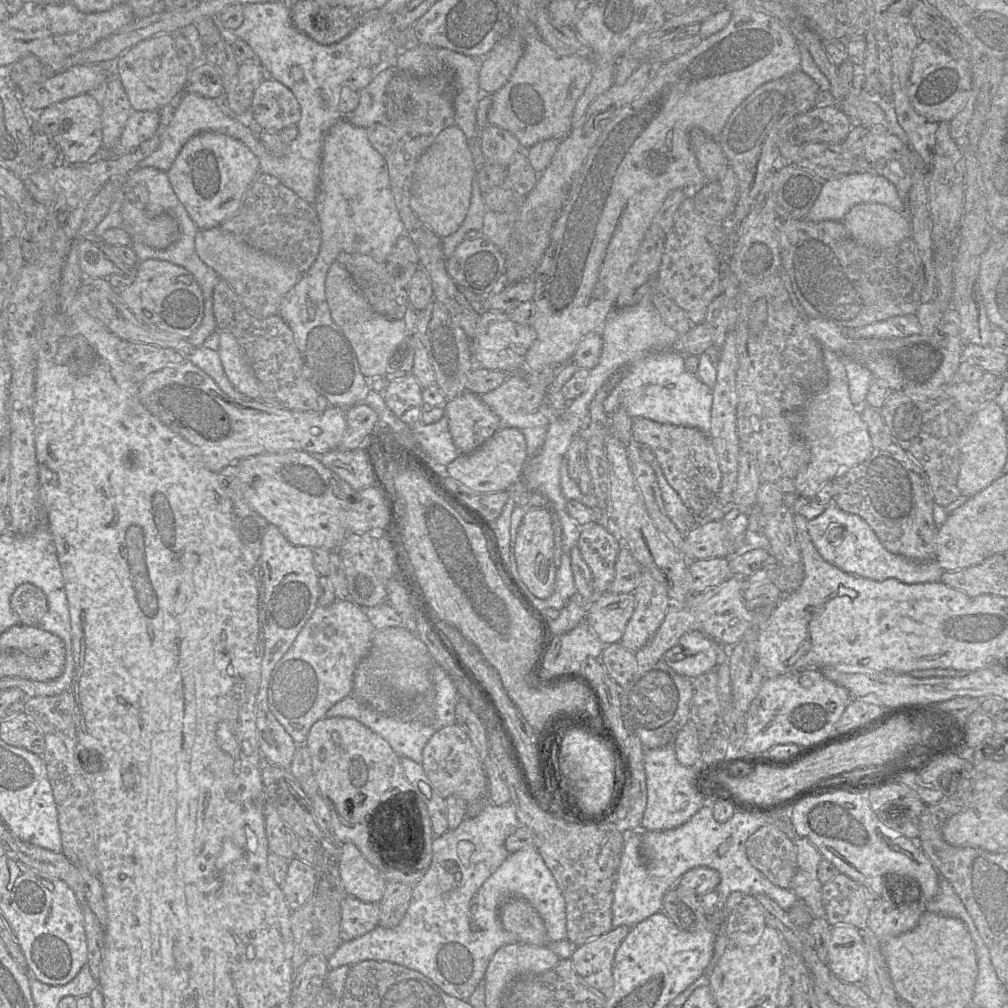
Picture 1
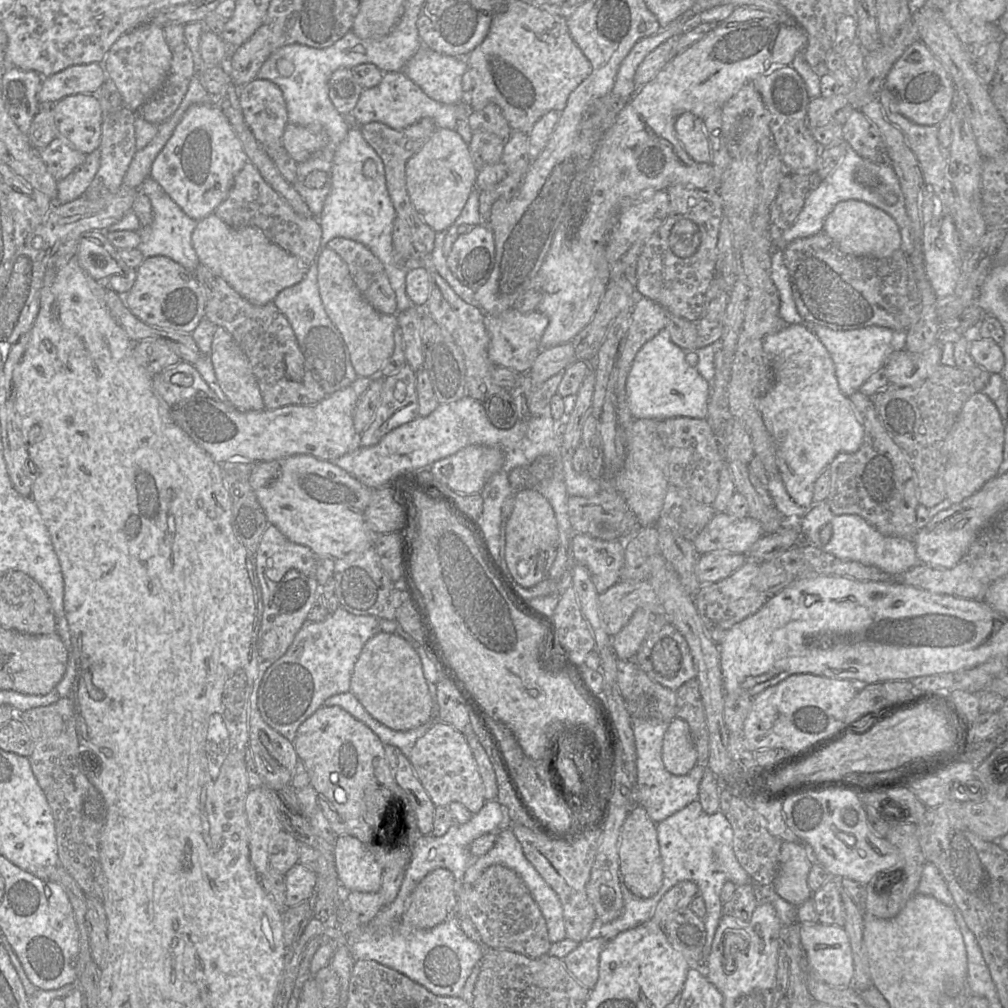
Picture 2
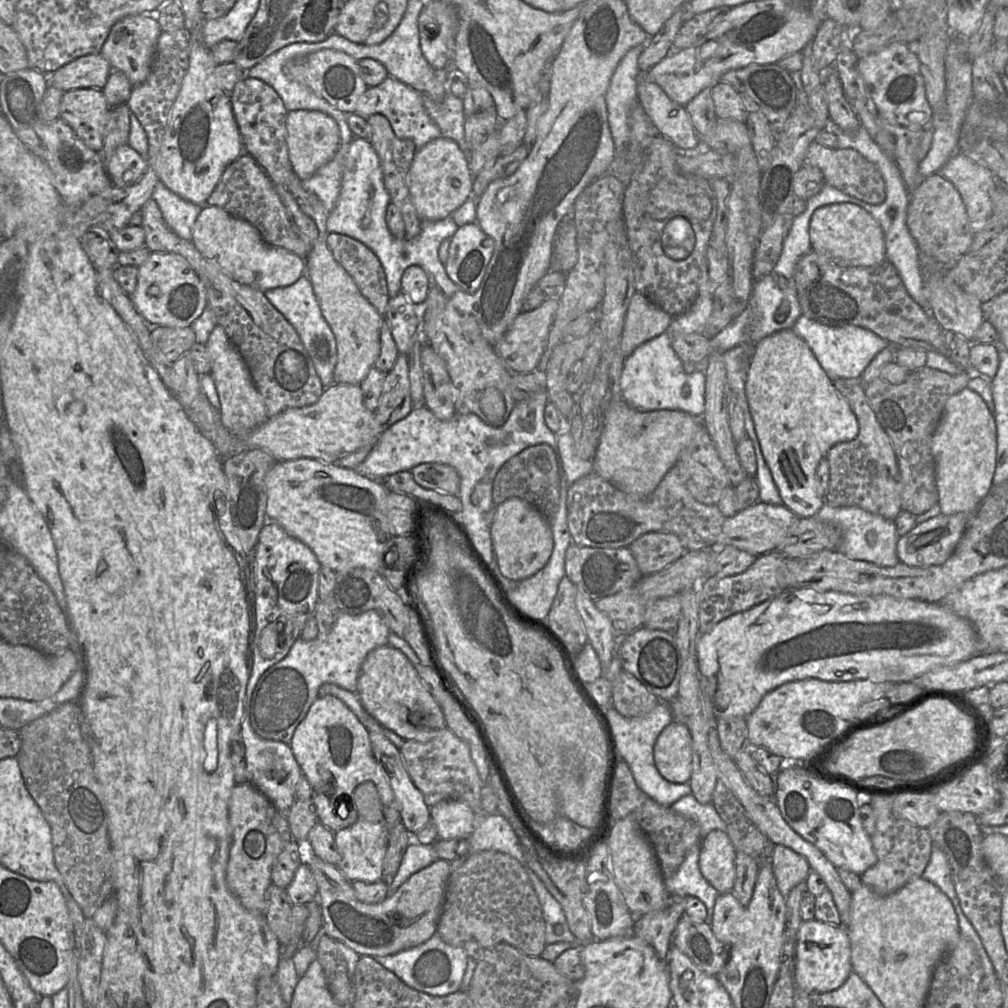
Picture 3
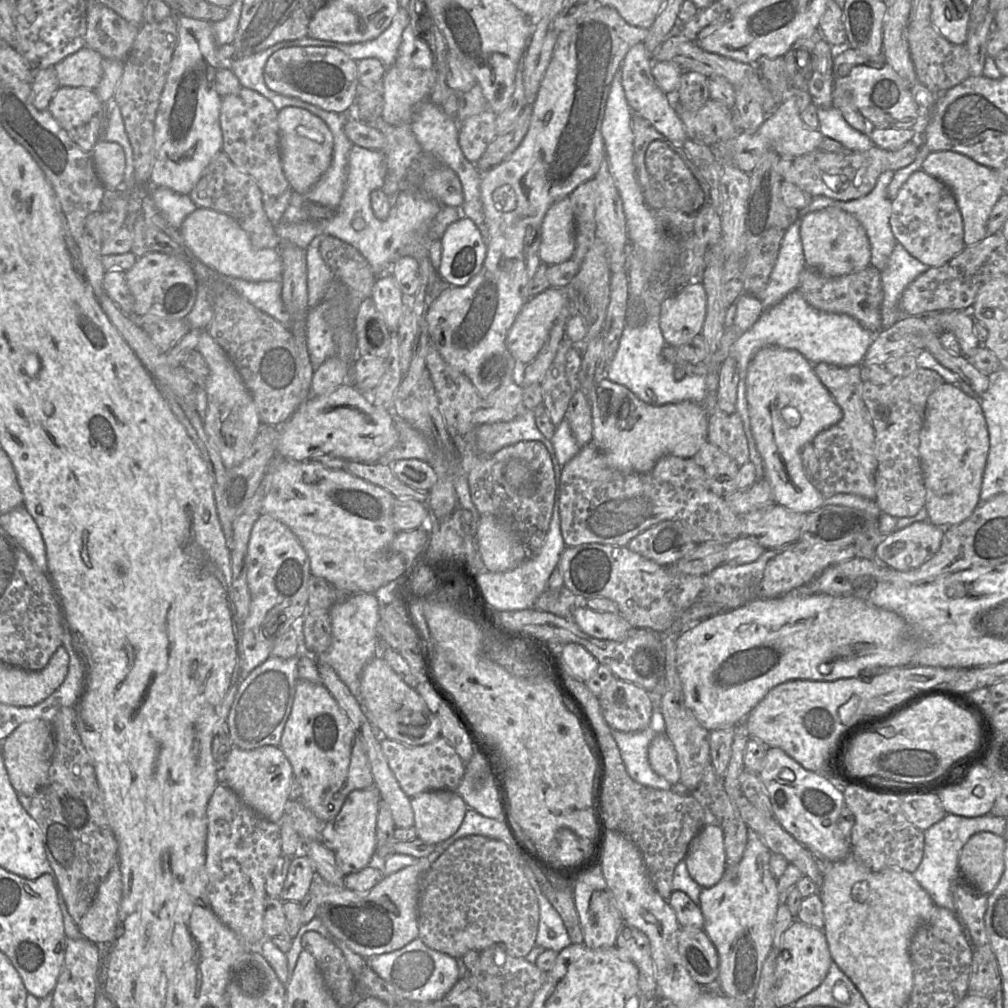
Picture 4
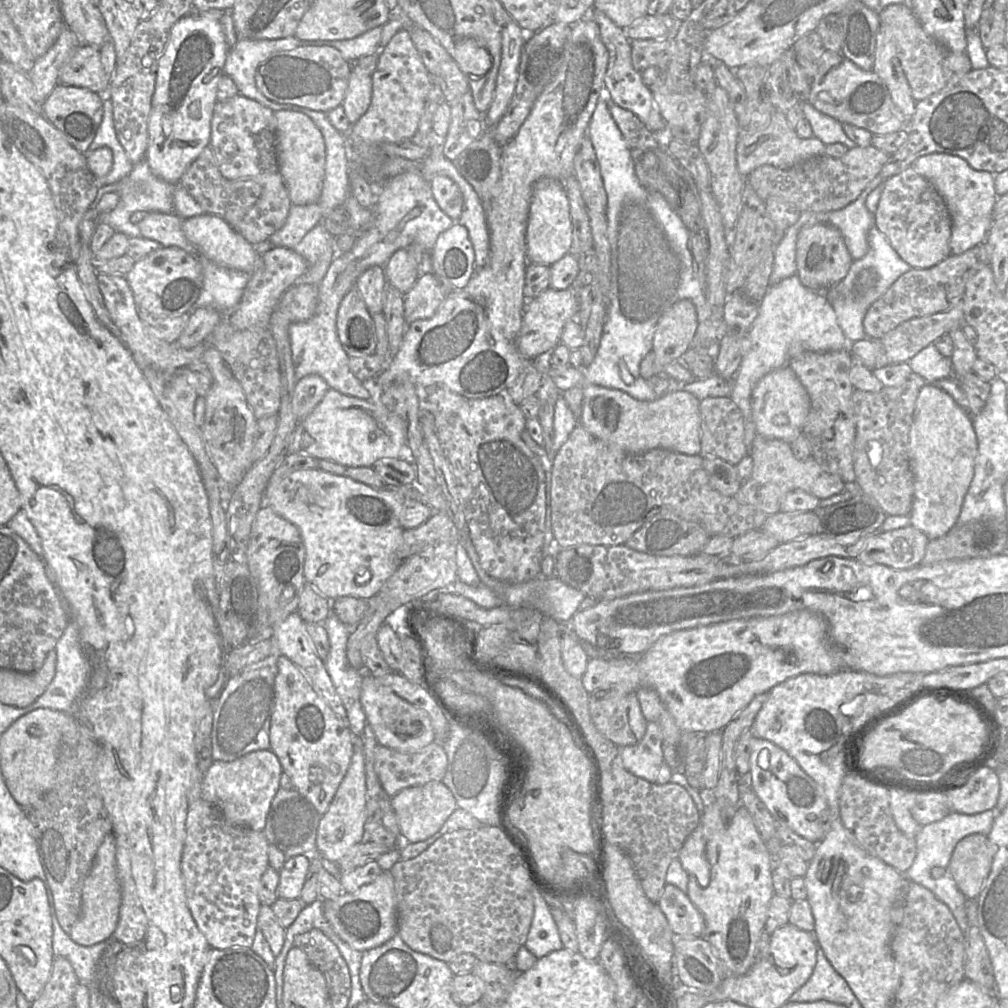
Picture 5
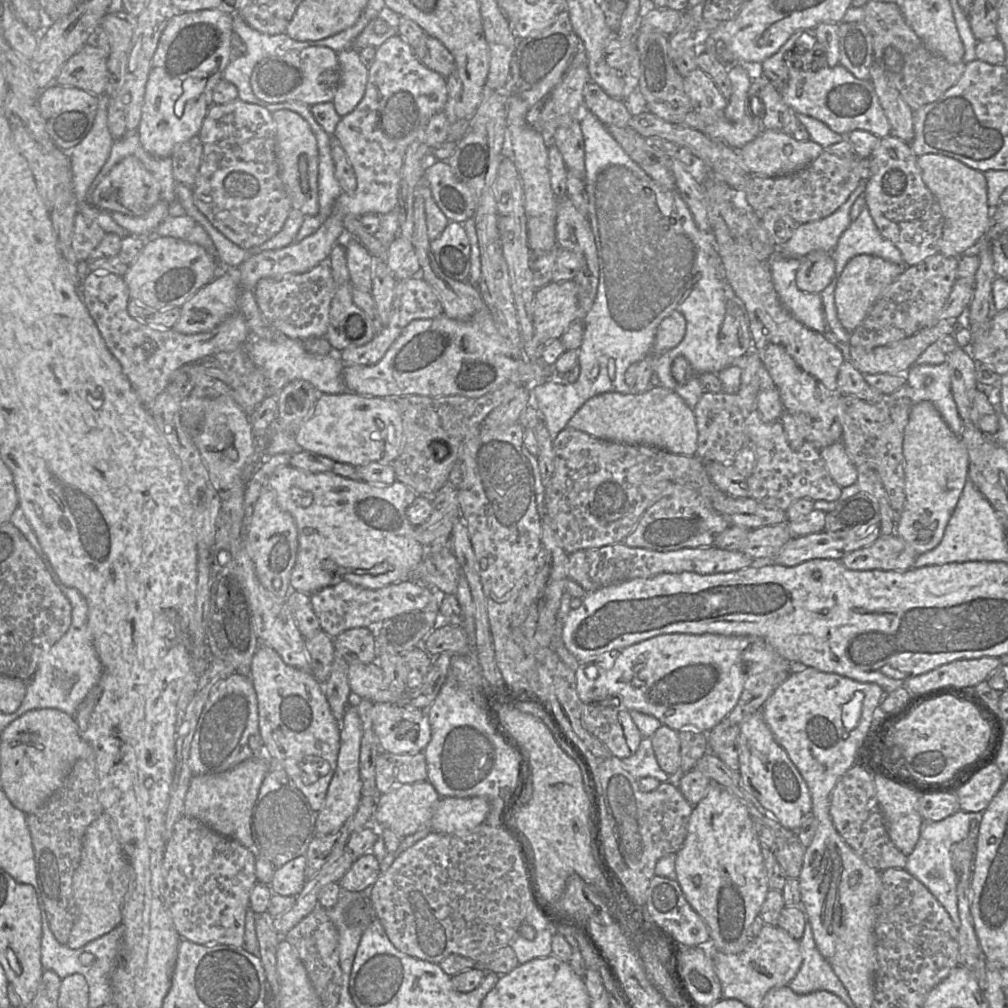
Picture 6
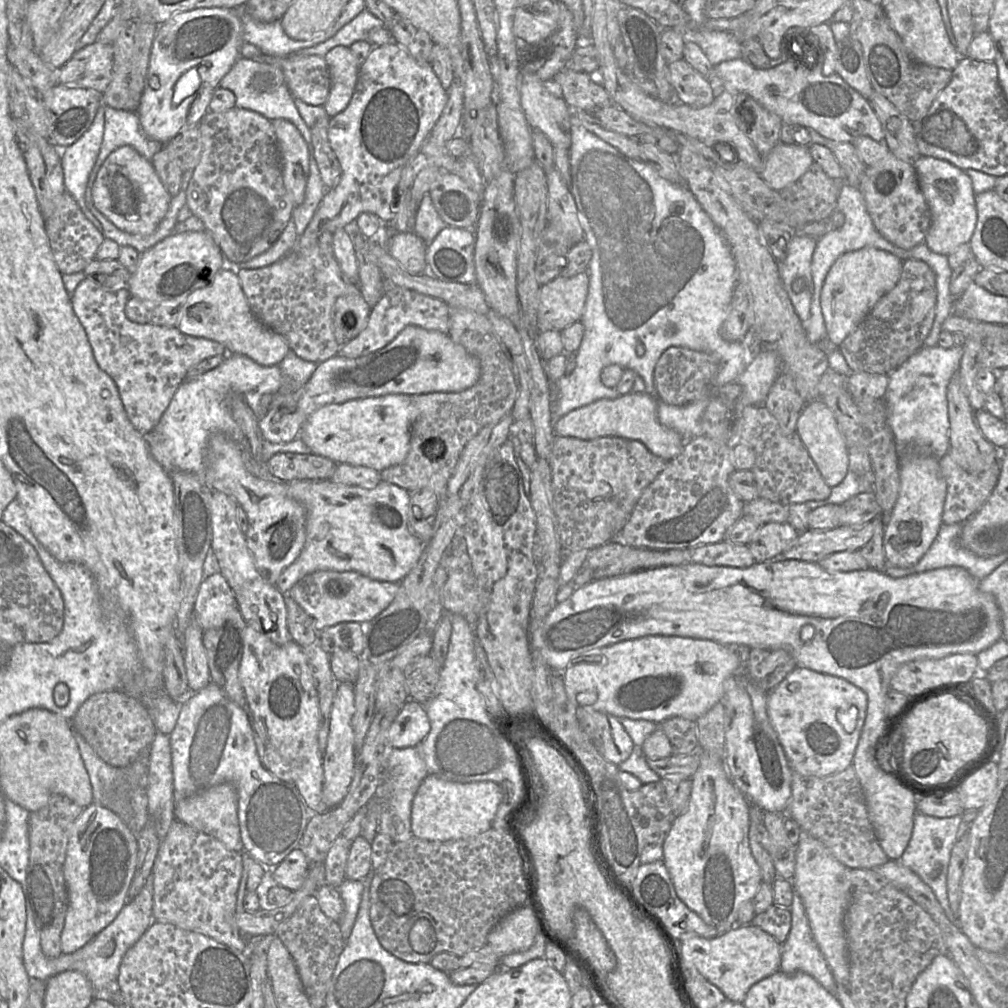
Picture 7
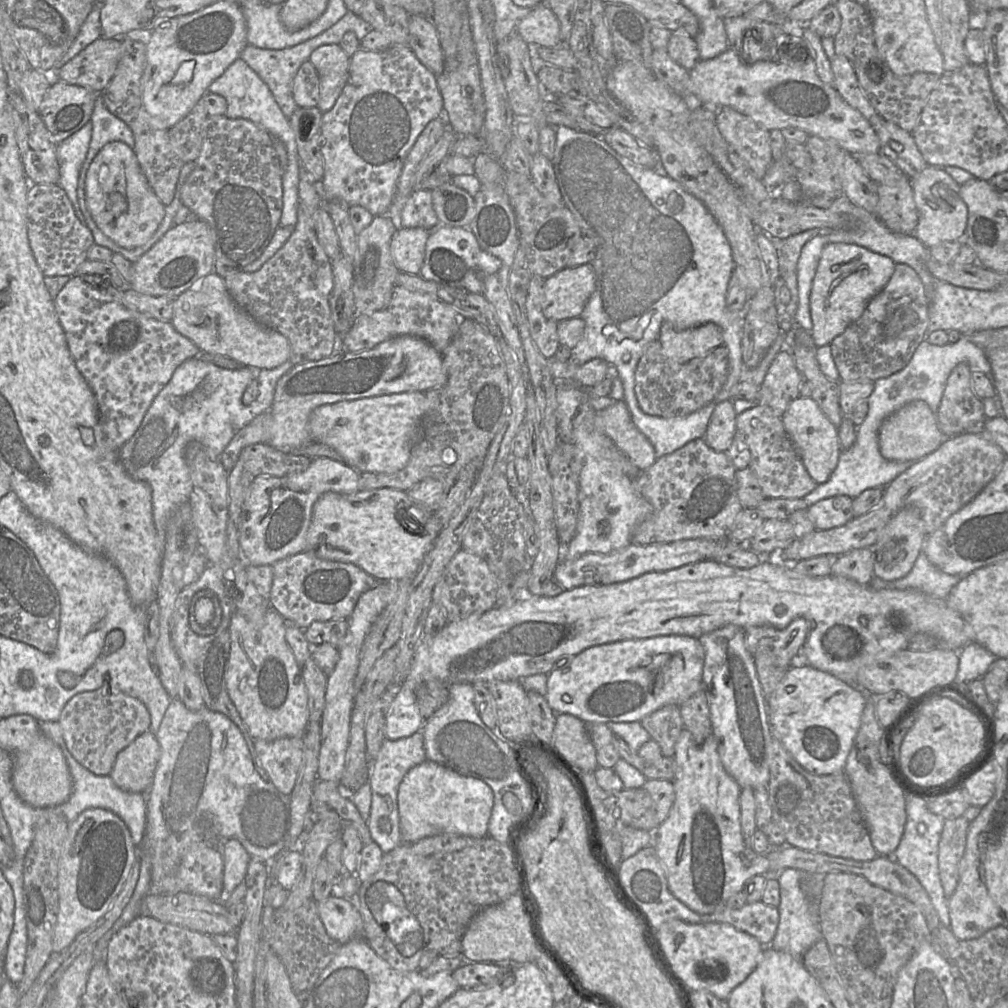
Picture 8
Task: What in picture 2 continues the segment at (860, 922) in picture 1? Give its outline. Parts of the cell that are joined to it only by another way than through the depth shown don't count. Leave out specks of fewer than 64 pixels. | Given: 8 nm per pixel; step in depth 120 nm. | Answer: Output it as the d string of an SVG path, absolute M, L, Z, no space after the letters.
M832 878L812 898L820 923L844 927L845 912L840 896L840 880Z

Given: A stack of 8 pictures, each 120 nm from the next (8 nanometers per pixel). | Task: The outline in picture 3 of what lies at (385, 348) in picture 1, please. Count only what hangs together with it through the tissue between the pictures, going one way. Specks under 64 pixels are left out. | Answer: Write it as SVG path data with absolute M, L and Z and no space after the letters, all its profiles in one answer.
M319 236L307 258L306 272L319 302L322 316L335 339L337 362L333 371L335 384L359 385L373 367L380 353L380 329L384 316L367 301L352 277L335 260L326 240Z

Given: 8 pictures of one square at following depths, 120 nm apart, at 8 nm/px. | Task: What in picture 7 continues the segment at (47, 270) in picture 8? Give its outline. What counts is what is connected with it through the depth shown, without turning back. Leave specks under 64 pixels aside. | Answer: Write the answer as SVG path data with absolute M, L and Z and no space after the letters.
M68 191L55 199L55 209L45 219L45 230L55 263L62 274L83 271L95 259L95 253L105 238L102 232L85 217Z

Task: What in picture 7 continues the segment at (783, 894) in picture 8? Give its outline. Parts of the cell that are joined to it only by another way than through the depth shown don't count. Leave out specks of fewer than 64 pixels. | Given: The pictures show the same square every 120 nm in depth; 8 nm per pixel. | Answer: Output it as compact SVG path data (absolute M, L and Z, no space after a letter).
M795 889L789 910L791 929L786 941L781 945L780 970L786 974L807 973L835 995L837 983L813 937L805 907Z

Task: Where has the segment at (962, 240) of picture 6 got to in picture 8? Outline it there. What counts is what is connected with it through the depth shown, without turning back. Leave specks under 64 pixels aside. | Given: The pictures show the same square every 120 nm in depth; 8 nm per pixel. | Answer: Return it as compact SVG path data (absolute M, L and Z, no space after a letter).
M928 165L917 176L910 178L919 213L914 235L928 248L944 242L962 241L967 226L968 208L960 196L960 185L943 168Z

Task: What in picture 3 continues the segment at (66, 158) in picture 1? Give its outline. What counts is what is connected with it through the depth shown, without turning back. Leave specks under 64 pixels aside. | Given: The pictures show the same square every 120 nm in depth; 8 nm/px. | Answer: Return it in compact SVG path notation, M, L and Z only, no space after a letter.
M81 88L64 92L59 118L91 150L100 151L107 120L108 103L102 89Z

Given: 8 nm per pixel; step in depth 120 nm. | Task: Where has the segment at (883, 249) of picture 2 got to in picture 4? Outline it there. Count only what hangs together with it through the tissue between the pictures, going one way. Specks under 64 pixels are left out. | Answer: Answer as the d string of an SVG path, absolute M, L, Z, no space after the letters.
M829 207L808 214L800 233L806 266L824 276L840 277L871 266L871 246L864 227L842 209Z

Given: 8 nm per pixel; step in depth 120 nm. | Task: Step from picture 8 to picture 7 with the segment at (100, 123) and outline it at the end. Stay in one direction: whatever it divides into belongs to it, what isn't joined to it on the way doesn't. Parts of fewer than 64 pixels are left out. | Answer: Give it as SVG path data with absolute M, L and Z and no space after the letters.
M104 107L105 125L103 140L96 163L89 175L87 186L92 186L106 158L117 148L128 145L133 147L142 157L151 161L161 148L162 143L151 139L144 132L137 112L117 110Z

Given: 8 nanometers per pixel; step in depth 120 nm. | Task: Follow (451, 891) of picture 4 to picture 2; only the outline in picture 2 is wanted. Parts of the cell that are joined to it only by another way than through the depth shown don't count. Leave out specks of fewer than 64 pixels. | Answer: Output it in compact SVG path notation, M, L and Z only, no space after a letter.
M494 864L472 883L463 883L453 917L468 917L485 948L510 950L531 958L547 955L551 942L545 919L522 878L512 869Z

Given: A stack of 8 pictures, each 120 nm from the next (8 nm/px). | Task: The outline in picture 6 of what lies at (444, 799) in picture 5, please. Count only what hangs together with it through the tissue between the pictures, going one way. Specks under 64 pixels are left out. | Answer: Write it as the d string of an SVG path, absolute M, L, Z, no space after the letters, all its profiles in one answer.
M427 781L404 784L399 788L393 788L390 792L380 794L376 799L373 817L366 823L365 827L372 829L388 828L400 839L414 834L420 828L430 825L434 808L441 796Z

